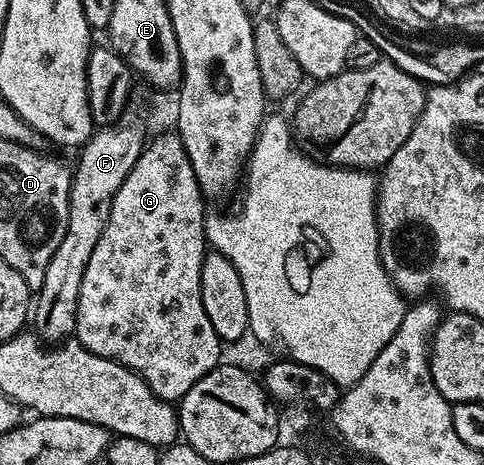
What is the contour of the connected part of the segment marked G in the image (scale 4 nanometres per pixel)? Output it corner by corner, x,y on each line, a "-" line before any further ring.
178,131
163,132
160,136
152,135
137,158
137,162
133,162
133,170
129,170
129,178
121,182
121,190
117,190
113,198
105,234
101,234
97,247
89,257
89,266
85,266
85,274
81,278
81,294
77,302
74,339
78,340
81,346
85,346
85,350
101,358
116,360
126,368
131,368
147,383
149,390
157,394
157,398
172,402
182,400
185,394
189,394
189,390
193,390
197,382
201,382
201,378
205,378
205,374
209,374
209,370
219,367
221,363
219,357
221,341
217,330
213,330
213,325
209,323
209,318
205,315
205,306
201,302
201,262
209,250
203,203
205,203
204,194
199,189
199,183
193,174
193,166
189,162
189,154
185,154
185,146
181,142

